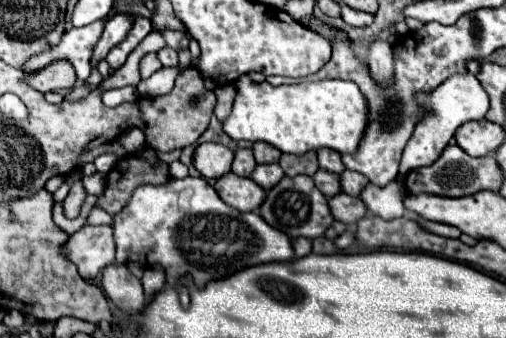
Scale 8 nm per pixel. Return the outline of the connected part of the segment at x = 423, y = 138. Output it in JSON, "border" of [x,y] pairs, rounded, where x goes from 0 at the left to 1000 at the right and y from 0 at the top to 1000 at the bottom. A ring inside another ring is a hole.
{"border":[[[933,216],[893,222],[889,234],[877,240],[877,251],[870,251],[854,275],[826,287],[826,305],[846,328],[846,340],[834,352],[834,364],[826,364],[810,423],[798,441],[791,518],[802,518],[806,506],[858,482],[866,470],[866,459],[874,459],[877,435],[889,423],[897,388],[909,370],[917,370],[921,358],[949,358],[949,352],[957,352],[957,340],[964,328],[964,281]]]}

